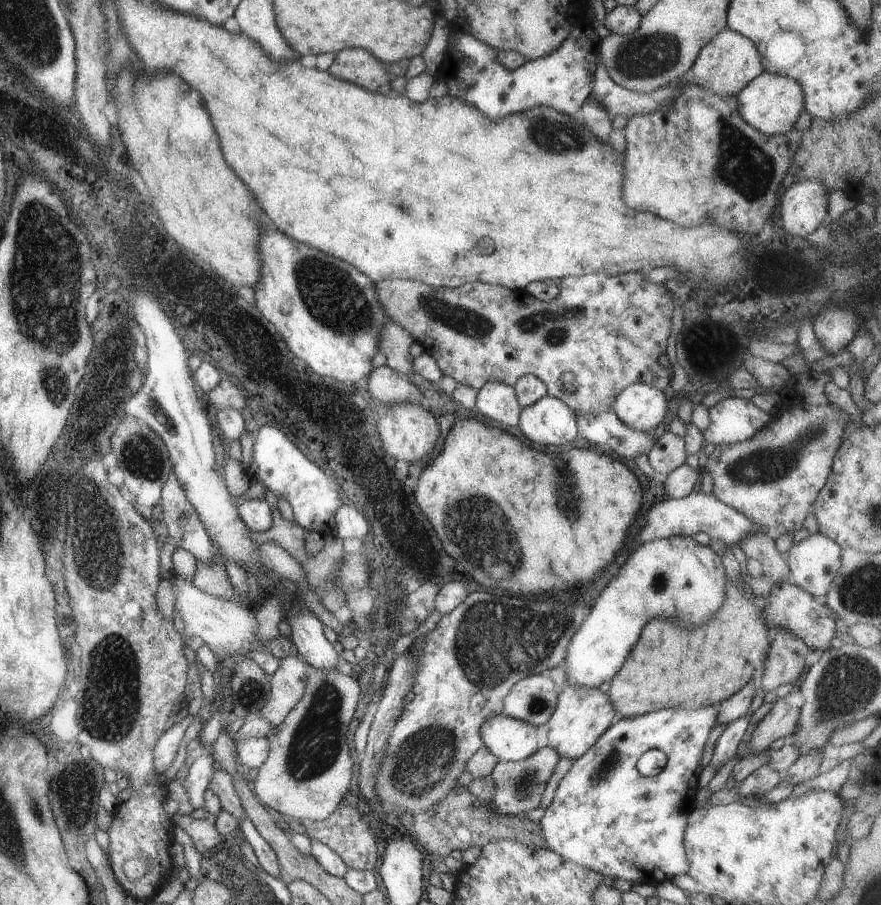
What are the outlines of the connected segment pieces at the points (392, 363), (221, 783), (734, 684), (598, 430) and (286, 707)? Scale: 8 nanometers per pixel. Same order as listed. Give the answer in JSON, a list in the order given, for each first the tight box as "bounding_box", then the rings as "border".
[{"bounding_box":[376,322,414,377],"border":[[[389,322],[383,325],[378,336],[376,348],[386,358],[385,365],[399,376],[406,377],[413,372],[413,359],[410,344],[414,338],[398,324]]]},{"bounding_box":[206,767,247,827],"border":[[[214,767],[209,776],[206,790],[216,798],[224,812],[229,812],[240,824],[247,827],[246,815],[239,804],[239,798],[235,794],[232,784],[230,776]]]},{"bounding_box":[607,576,771,718],"border":[[[725,576],[725,594],[721,607],[705,622],[705,626],[697,630],[681,630],[681,626],[673,626],[673,622],[663,622],[661,616],[649,618],[649,622],[645,622],[645,626],[641,628],[637,643],[627,654],[621,668],[610,679],[611,685],[607,694],[615,711],[622,717],[631,718],[671,706],[697,710],[718,704],[745,686],[758,668],[757,665],[766,660],[771,640],[771,630],[759,616],[762,602],[753,595],[749,596],[749,592],[745,592],[745,585],[744,582],[731,582]]]},{"bounding_box":[575,410,656,458],"border":[[[575,410],[575,424],[577,432],[583,439],[592,444],[597,444],[605,451],[613,451],[625,458],[635,458],[637,454],[647,455],[651,446],[655,444],[656,436],[651,432],[639,432],[627,428],[613,412],[583,412]]]},{"bounding_box":[259,653,307,727],"border":[[[297,653],[281,659],[279,668],[269,676],[269,699],[259,710],[260,718],[265,718],[271,727],[283,722],[289,710],[301,700],[307,675],[307,665]]]}]

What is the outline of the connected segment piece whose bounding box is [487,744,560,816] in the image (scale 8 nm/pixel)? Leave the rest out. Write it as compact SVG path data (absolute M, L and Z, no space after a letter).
M548 744L543 746L543 748L539 748L539 750L535 750L533 754L529 754L527 758L523 758L519 762L498 761L490 773L495 788L493 796L491 796L487 803L496 812L507 815L522 816L523 813L538 808L541 801L541 794L545 790L545 784L547 784L553 768L555 768L555 764L559 760L557 752L553 750L553 745Z

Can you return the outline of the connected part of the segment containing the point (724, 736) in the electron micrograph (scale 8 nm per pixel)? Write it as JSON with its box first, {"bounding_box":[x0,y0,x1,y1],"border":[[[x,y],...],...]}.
{"bounding_box":[708,712,751,769],"border":[[[745,712],[743,716],[739,716],[736,720],[727,724],[727,728],[721,732],[715,742],[713,756],[708,764],[719,769],[727,761],[735,758],[736,749],[748,728],[750,718],[751,715]]]}

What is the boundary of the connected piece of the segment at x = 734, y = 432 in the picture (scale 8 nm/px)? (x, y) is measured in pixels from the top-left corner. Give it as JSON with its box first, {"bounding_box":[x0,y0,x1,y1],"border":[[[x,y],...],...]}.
{"bounding_box":[701,397,774,444],"border":[[[728,397],[708,409],[709,426],[701,431],[702,444],[734,444],[752,438],[774,416],[745,398]]]}

